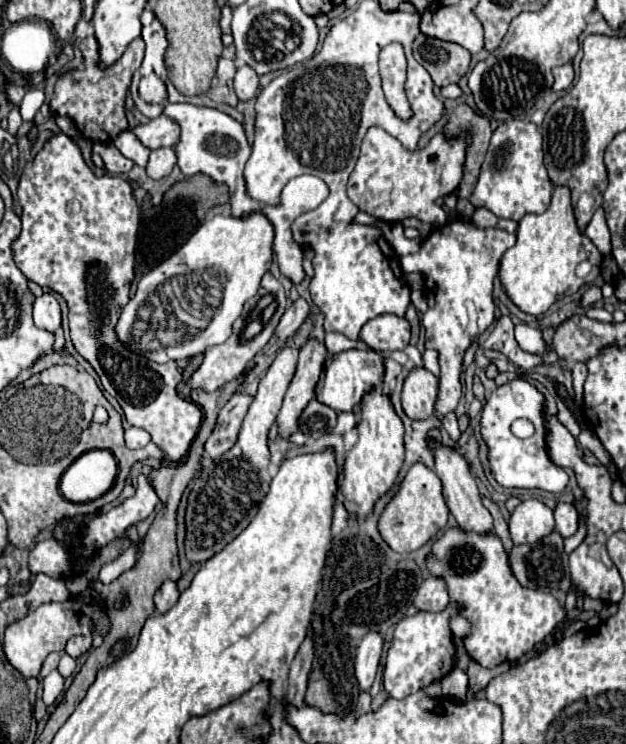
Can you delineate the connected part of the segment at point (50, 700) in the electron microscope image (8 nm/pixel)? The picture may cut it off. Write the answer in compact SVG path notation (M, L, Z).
M54 670L52 674L48 674L44 680L42 680L42 686L44 686L44 704L54 704L56 696L62 692L64 688L64 678L58 674L58 670Z

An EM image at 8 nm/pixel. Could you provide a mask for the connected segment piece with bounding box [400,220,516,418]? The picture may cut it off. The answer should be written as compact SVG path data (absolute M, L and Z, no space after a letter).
M452 220L436 228L428 236L428 240L422 242L418 254L400 256L402 270L422 272L426 286L424 294L428 300L428 312L422 316L422 324L426 328L426 348L438 350L440 390L436 414L440 418L446 412L456 410L458 400L462 396L462 356L472 344L472 336L477 338L479 332L484 332L494 322L496 304L492 298L492 282L496 278L496 270L500 266L504 250L512 248L514 242L516 234L510 234L506 230L478 228L470 220Z

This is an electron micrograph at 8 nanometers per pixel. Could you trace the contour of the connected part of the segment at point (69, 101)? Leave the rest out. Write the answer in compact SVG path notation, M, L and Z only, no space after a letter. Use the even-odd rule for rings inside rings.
M90 32L80 42L80 52L84 56L84 66L80 70L68 70L62 74L54 86L54 94L50 100L50 110L56 116L68 116L74 126L82 132L84 138L92 138L94 142L112 142L120 132L128 128L124 102L126 92L132 80L132 74L140 68L144 56L144 40L136 38L128 44L126 52L108 68L100 68L100 52L94 32Z

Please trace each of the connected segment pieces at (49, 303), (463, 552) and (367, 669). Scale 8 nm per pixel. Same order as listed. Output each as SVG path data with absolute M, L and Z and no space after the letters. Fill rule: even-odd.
M42 294L34 302L34 322L38 328L56 332L62 326L62 316L60 316L60 304L52 294Z
M460 526L446 528L432 544L426 570L446 582L450 602L460 606L458 614L470 622L470 632L462 642L470 658L480 666L494 668L502 662L518 660L566 619L566 608L552 594L522 588L512 578L508 554L494 532L466 532Z
M368 632L358 646L354 662L356 678L362 690L370 690L380 664L380 654L382 654L382 636L378 632Z

